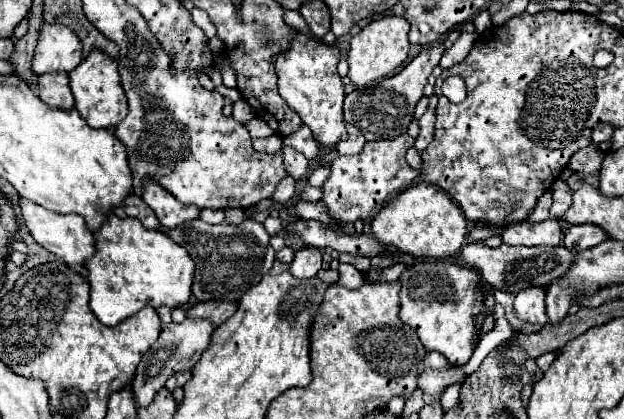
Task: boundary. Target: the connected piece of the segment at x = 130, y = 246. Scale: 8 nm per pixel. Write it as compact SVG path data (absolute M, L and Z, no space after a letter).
M111 215L109 221L93 233L95 243L97 243L97 253L87 261L87 269L89 269L89 285L91 285L91 311L95 313L95 317L99 317L101 323L105 325L117 325L123 319L135 315L139 309L143 307L185 307L193 295L191 285L193 285L193 259L189 257L189 253L177 245L171 237L159 233L159 231L151 231L145 229L139 219L119 219L117 215Z

